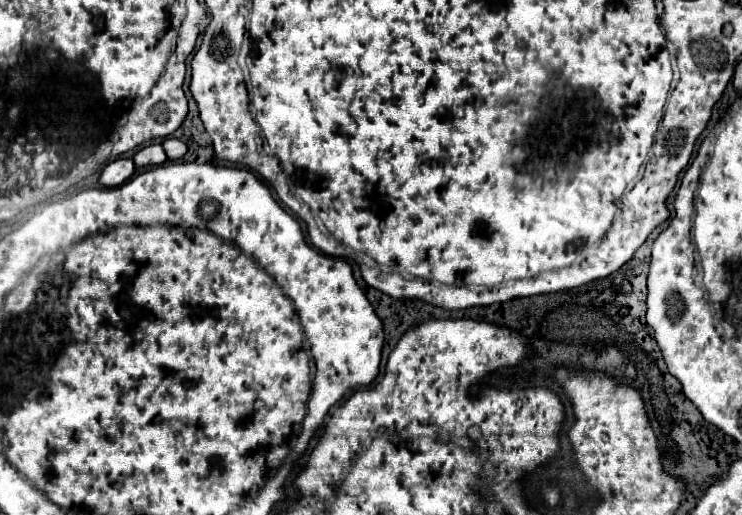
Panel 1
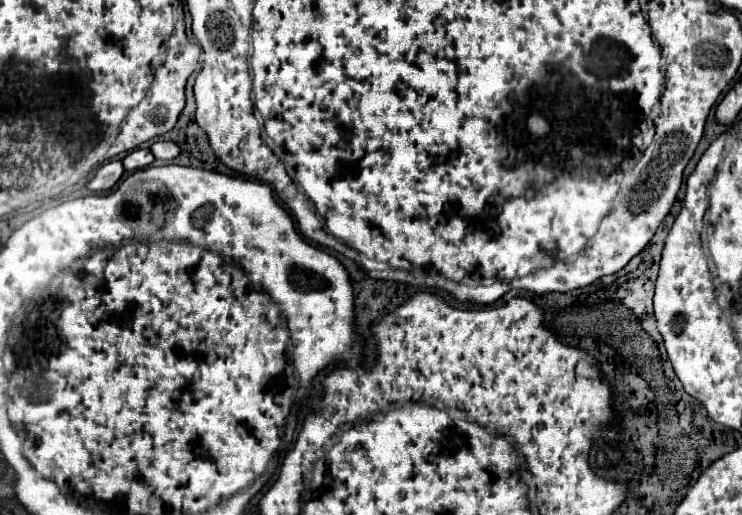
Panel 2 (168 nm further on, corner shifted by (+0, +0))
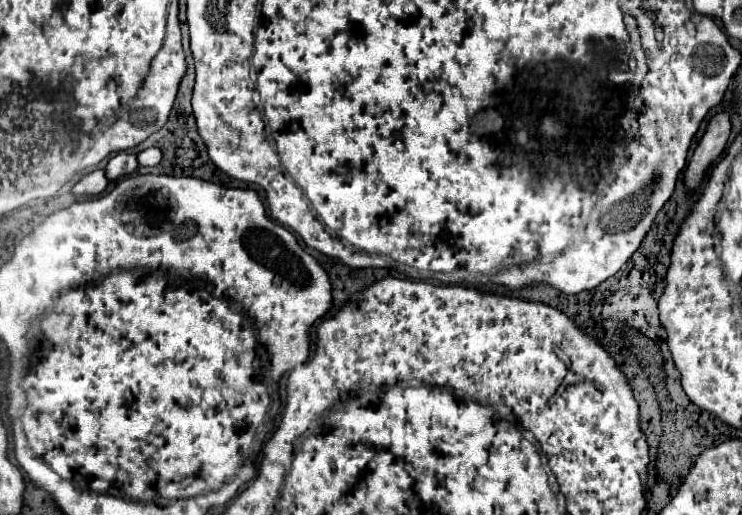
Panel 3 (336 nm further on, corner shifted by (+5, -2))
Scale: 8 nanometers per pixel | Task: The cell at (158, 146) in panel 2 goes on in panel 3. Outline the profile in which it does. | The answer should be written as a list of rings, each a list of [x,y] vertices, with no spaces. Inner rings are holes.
[[[148,148],[138,154],[138,162],[142,166],[156,166],[162,160],[162,152],[158,148]]]

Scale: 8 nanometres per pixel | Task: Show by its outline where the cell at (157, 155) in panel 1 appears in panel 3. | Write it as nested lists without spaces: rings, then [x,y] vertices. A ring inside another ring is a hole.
[[[120,152],[114,158],[110,158],[110,162],[106,164],[106,178],[108,180],[118,180],[122,176],[132,174],[138,168],[138,160],[134,154],[126,154]]]

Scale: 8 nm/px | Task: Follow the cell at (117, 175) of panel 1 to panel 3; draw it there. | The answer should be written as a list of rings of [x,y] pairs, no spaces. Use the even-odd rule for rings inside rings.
[[[94,170],[90,174],[86,174],[82,180],[78,180],[72,188],[72,194],[100,194],[104,188],[108,186],[108,180],[106,180],[106,174],[104,170]]]

